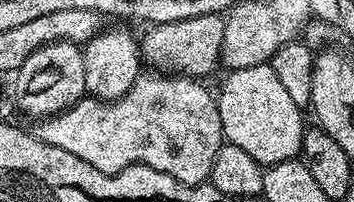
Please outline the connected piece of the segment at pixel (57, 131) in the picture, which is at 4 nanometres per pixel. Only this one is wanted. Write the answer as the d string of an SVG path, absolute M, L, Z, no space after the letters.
M185 74L146 75L139 75L132 90L118 100L83 98L54 116L39 119L35 123L38 125L32 128L34 136L52 146L60 146L60 150L68 150L68 154L76 154L76 158L84 158L88 166L96 166L96 170L109 176L123 172L133 164L143 164L185 184L207 183L212 162L216 162L216 154L224 143L217 99L202 85L205 83Z

